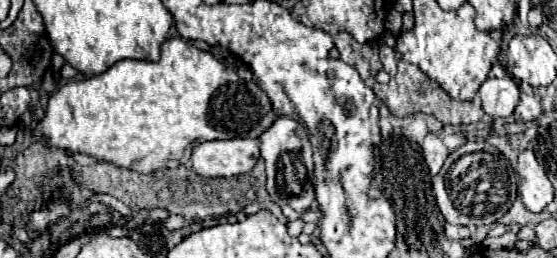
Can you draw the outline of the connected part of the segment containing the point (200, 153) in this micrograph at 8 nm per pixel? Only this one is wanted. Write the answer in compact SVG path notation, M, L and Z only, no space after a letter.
M257 139L207 141L193 149L191 169L203 177L233 177L249 173L259 161Z

